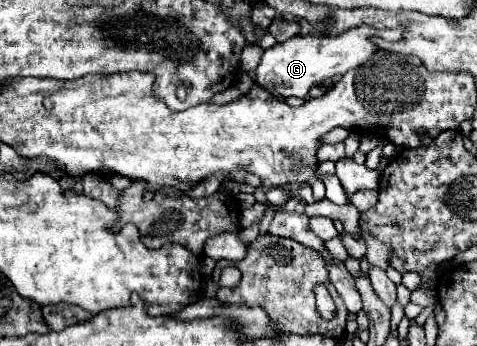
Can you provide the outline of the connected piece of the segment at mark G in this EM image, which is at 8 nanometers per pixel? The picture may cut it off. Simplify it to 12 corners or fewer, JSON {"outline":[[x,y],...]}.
{"outline":[[356,26],[340,36],[294,36],[264,50],[256,84],[304,98],[312,86],[364,64],[370,36]]}

